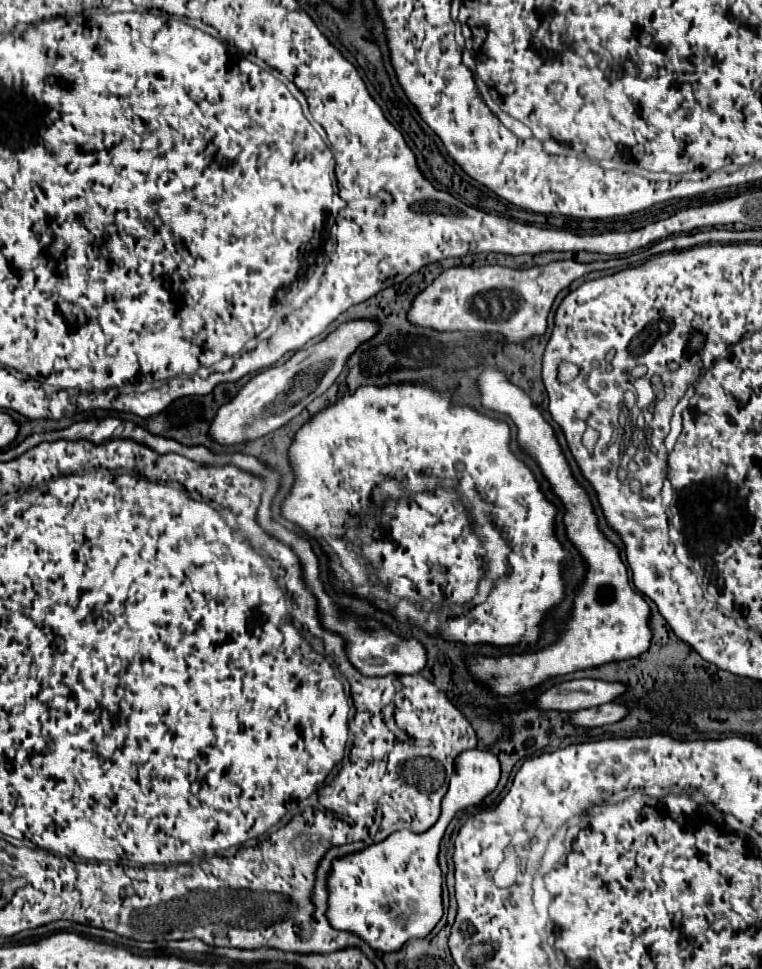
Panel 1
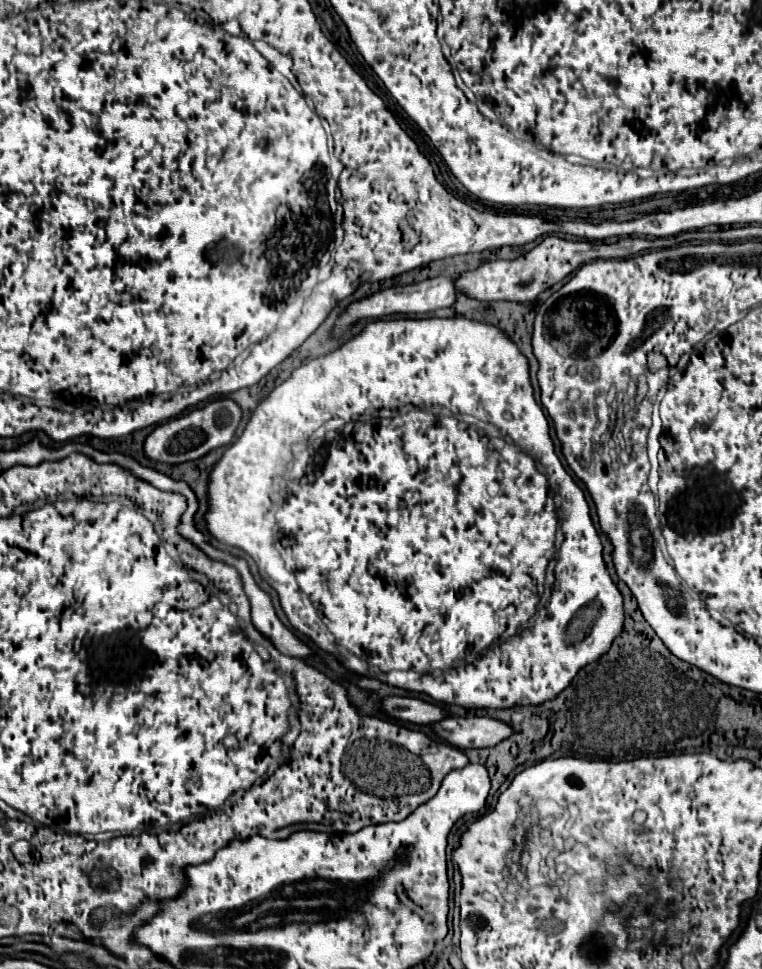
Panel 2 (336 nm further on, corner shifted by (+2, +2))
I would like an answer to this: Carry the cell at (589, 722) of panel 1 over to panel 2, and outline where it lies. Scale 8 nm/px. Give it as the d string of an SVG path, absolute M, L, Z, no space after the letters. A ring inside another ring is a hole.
M452 716L432 726L448 744L458 748L492 748L514 734L514 728L502 720L488 716Z

